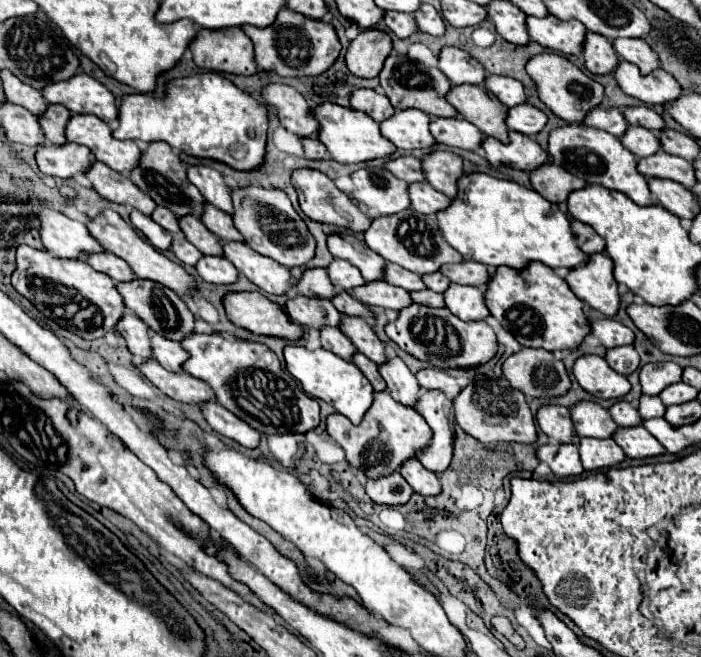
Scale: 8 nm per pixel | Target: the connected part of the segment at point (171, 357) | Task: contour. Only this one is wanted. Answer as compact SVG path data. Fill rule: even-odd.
M150 330L150 342L152 342L152 354L154 358L166 368L166 370L172 370L172 372L182 372L180 364L188 358L188 354L184 352L184 348L180 348L178 342L174 340L168 340L156 332Z

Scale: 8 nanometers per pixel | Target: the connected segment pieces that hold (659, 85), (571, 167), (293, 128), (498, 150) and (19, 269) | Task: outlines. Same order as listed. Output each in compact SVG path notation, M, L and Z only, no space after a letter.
M620 60L612 74L628 96L634 96L646 104L666 104L682 92L680 84L676 84L676 80L662 68L656 68L650 74L642 74L636 64Z
M566 124L562 128L554 128L548 136L548 154L558 166L566 168L574 176L590 184L602 184L610 190L624 192L630 200L634 200L640 206L656 204L652 192L648 192L646 178L636 170L636 156L630 150L626 150L616 136L604 130L584 124Z
M266 84L262 98L268 106L276 108L278 120L288 132L296 136L312 136L318 132L318 124L310 116L310 104L292 86Z
M510 130L508 138L510 138L510 142L502 144L496 138L484 136L482 150L486 152L486 160L492 166L506 164L506 166L530 172L532 168L538 168L540 164L546 162L548 154L530 136Z
M30 246L16 248L16 270L12 272L12 286L28 298L46 318L58 326L78 334L84 340L96 340L116 326L124 312L122 296L116 292L116 282L110 276L94 270L84 260L66 260L36 250Z

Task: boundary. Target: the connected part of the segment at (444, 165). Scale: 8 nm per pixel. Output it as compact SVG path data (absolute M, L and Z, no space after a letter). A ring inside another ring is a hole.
M436 150L422 156L426 182L448 198L456 196L456 180L462 176L462 158L450 150Z

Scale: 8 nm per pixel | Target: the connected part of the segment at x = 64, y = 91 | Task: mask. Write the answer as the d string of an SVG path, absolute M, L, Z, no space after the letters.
M84 72L74 74L72 80L52 82L44 86L42 96L50 104L62 104L70 112L94 114L104 122L110 122L112 118L116 118L116 112L118 112L116 100L108 92L108 88Z

